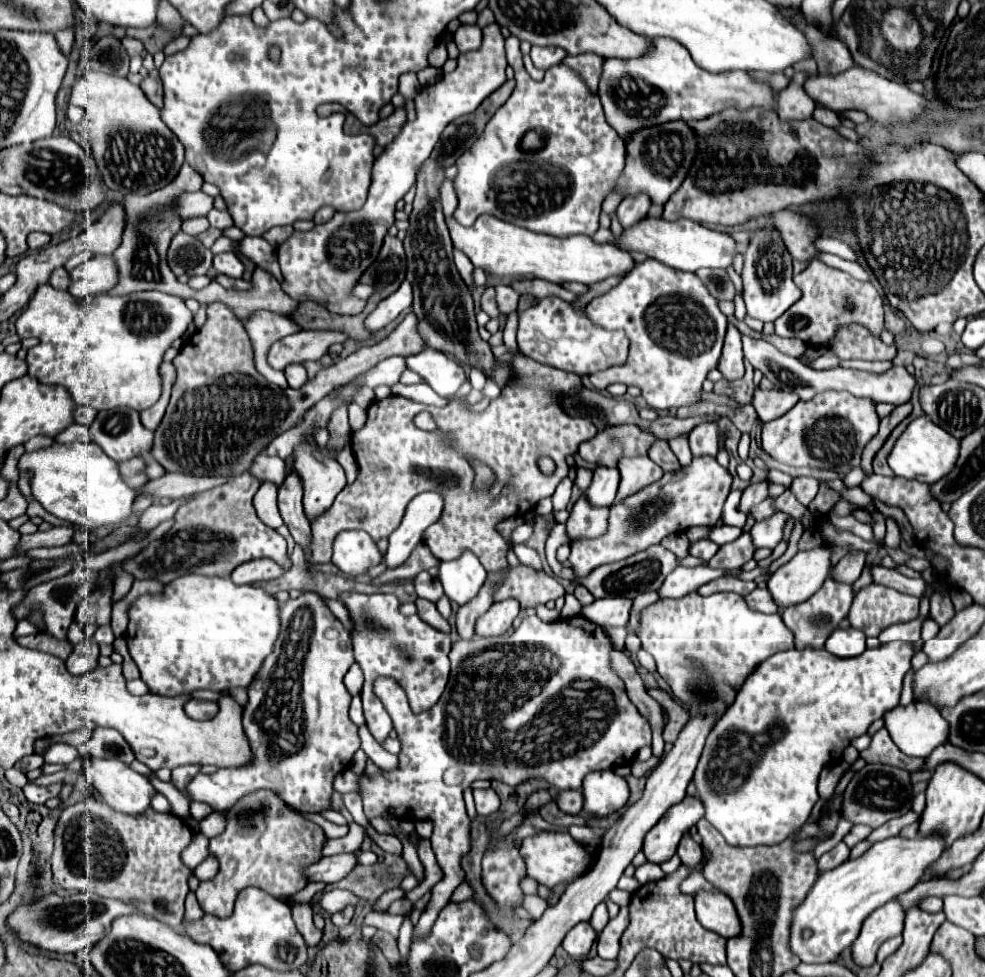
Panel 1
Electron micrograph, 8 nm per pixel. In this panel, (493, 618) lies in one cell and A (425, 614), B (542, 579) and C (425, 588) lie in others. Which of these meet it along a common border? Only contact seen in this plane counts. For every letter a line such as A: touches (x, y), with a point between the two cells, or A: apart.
A: apart
B: touches (513, 598)
C: apart

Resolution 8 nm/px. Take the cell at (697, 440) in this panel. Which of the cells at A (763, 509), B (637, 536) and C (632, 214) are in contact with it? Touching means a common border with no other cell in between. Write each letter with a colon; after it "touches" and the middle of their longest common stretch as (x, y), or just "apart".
A: apart
B: touches (704, 455)
C: apart

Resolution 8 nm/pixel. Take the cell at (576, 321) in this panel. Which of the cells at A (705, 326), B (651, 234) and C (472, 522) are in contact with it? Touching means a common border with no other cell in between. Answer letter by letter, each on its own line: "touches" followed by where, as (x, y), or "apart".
A: touches (609, 329)
B: apart
C: touches (550, 365)

